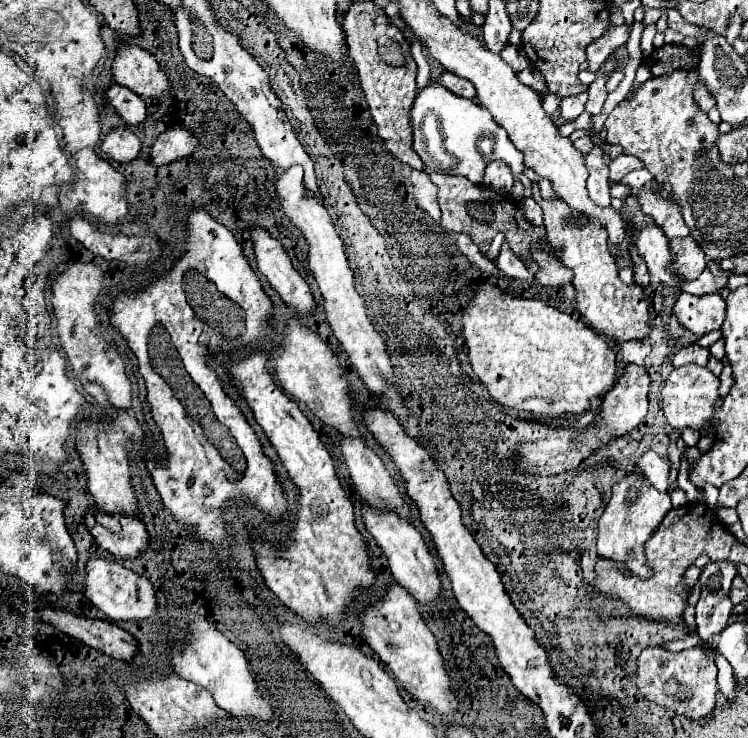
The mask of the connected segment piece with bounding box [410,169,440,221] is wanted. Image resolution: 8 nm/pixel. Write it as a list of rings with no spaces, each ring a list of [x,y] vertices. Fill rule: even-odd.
[[[412,169],[412,187],[414,187],[414,197],[418,201],[418,205],[434,219],[440,221],[440,207],[436,201],[436,185],[432,185],[432,181],[428,179],[426,169],[422,171],[414,171]]]

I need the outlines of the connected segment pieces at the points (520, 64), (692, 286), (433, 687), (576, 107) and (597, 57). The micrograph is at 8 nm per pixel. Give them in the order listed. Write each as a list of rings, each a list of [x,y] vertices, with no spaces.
[[[510,43],[504,45],[498,55],[500,55],[508,65],[512,65],[514,71],[520,71],[520,69],[526,69],[526,67],[530,66],[530,61],[528,57],[524,57],[522,49],[518,49],[518,47],[510,45]]]
[[[704,269],[704,273],[698,279],[688,281],[688,285],[684,285],[684,291],[694,295],[706,295],[706,293],[720,291],[722,287],[726,287],[726,283],[728,283],[728,277],[714,275],[710,269]]]
[[[392,585],[384,599],[364,609],[364,639],[374,653],[394,671],[394,677],[402,687],[420,703],[422,709],[430,709],[436,715],[454,715],[458,711],[458,697],[452,689],[452,679],[444,669],[444,659],[438,651],[432,631],[420,617],[416,601],[400,585]]]
[[[586,91],[578,93],[578,95],[572,95],[572,97],[564,97],[562,103],[560,103],[562,119],[566,119],[566,121],[576,119],[584,111],[584,103],[586,103]]]
[[[622,23],[618,25],[612,33],[602,35],[600,39],[594,39],[588,47],[586,47],[586,61],[588,61],[588,71],[596,71],[600,67],[600,63],[620,45],[624,45],[628,41],[628,33],[630,33],[630,25]]]

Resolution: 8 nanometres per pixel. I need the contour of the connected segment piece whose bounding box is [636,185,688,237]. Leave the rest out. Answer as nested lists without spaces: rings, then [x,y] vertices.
[[[644,185],[642,189],[638,189],[636,195],[640,197],[644,213],[648,213],[656,221],[656,225],[664,229],[664,233],[668,237],[688,235],[688,227],[680,215],[680,209],[676,205],[672,205],[672,201],[668,201],[668,197],[654,195],[650,185]]]

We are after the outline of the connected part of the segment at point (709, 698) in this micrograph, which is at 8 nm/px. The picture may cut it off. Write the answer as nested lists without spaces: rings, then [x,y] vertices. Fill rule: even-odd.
[[[648,647],[638,657],[636,685],[638,685],[638,693],[644,695],[644,699],[654,701],[666,709],[672,709],[674,713],[682,713],[686,717],[700,721],[700,719],[712,715],[714,703],[716,703],[716,691],[718,691],[718,687],[716,687],[716,663],[712,657],[708,657],[704,653],[702,647],[692,647],[692,649],[680,651],[680,653],[672,653],[672,651],[666,651],[662,647]],[[670,679],[678,681],[678,685],[688,689],[692,693],[692,697],[690,699],[672,699],[670,695],[666,695],[664,685]]]

